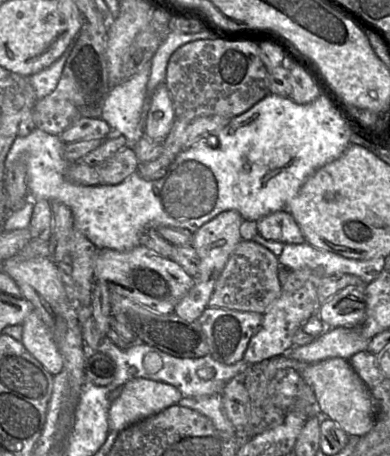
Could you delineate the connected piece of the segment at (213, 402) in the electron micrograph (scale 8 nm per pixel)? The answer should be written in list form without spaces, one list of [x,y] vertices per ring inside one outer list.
[[[221,393],[208,397],[183,397],[178,404],[208,417],[214,426],[227,437],[236,436],[236,429],[225,414]]]

